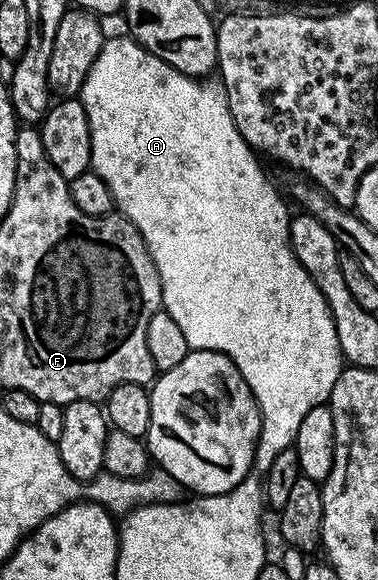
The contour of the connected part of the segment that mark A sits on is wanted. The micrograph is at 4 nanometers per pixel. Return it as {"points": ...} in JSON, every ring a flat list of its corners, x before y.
{"points":[[110,36,99,51,95,63,91,63,91,71,87,71,87,79,83,83,79,100,87,111,87,123,91,127,91,169,107,183,113,196,114,206,139,231,149,248,151,259,157,268,161,280,161,304,164,312,179,323,183,336,187,338,190,350,206,349,221,353,235,363,235,367,243,375,249,392,253,394,256,408,261,409,261,430,255,433,253,465,258,474,264,475,275,463,279,451,290,448,299,431,299,423,303,422,312,408,326,404,332,393,332,387,339,378,343,368,343,358,339,339,335,335,335,323,319,287,307,275,307,271,297,261,293,248,289,245,289,218,291,209,285,206,286,198,269,182,267,174,261,170,258,154,250,149,248,143,239,135,239,127,235,127,235,119,231,119,229,100,225,94,225,86,217,79,194,79,183,75,175,67,171,67,163,59,159,59,151,51,147,51,133,40,132,36]]}

